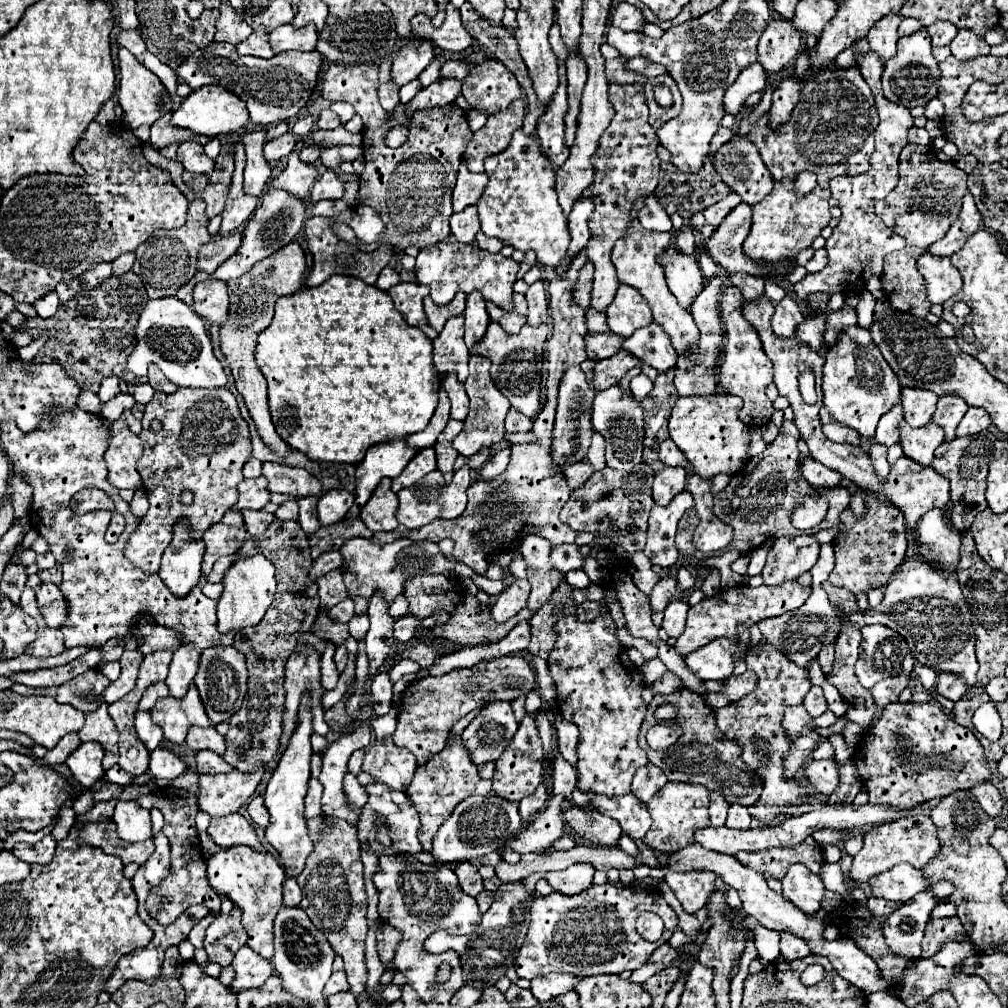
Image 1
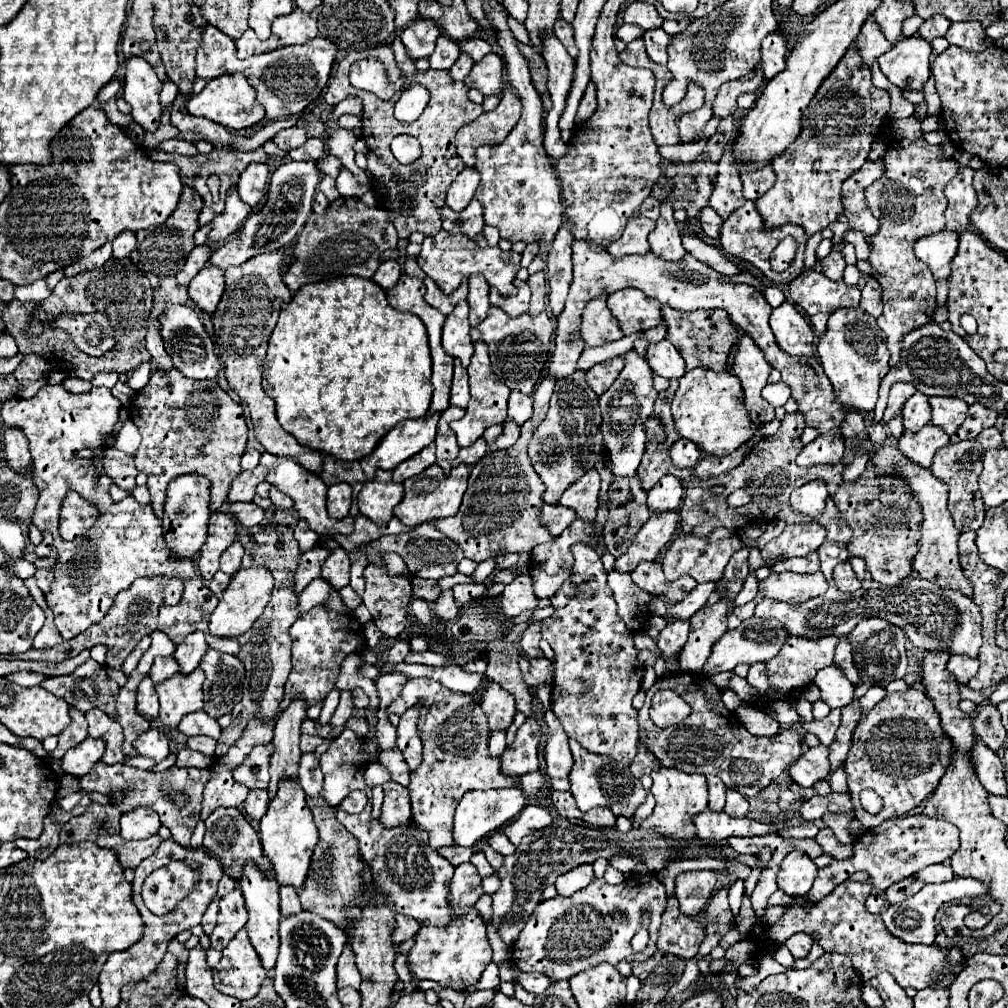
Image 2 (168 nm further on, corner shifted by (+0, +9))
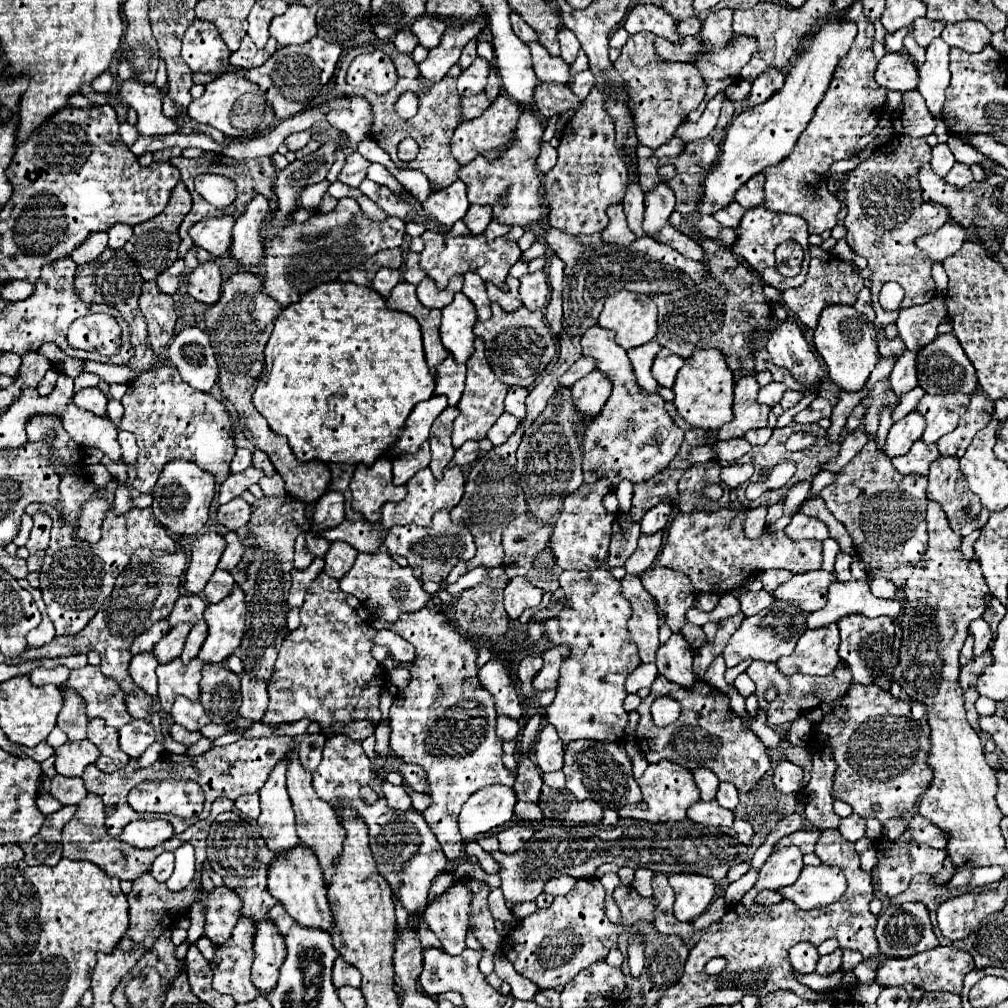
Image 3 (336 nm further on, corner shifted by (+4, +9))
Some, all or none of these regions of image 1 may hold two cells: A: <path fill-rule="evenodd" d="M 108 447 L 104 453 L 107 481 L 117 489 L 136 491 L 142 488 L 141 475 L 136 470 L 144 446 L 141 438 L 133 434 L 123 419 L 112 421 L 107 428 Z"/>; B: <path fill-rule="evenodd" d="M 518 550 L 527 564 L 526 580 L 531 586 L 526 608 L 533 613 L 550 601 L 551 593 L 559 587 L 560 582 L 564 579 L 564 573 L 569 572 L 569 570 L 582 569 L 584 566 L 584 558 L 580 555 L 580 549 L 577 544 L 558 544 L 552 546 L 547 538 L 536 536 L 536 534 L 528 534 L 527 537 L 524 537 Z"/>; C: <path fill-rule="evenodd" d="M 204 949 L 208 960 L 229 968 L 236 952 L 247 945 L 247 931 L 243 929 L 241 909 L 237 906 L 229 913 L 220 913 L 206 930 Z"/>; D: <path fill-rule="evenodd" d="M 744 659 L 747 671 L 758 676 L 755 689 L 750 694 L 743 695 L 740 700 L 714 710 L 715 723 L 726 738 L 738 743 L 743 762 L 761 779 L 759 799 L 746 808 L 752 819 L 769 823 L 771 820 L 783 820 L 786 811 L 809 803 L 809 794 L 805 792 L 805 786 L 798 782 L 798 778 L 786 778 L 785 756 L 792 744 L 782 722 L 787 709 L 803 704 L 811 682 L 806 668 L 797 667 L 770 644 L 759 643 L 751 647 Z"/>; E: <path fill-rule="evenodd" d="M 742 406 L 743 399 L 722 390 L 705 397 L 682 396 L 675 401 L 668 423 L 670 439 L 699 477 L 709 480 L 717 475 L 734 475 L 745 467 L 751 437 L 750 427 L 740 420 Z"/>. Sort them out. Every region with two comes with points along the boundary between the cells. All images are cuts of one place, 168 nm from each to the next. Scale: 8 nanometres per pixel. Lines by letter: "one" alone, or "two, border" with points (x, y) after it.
A: one
B: two, border (552, 546), (548, 554), (549, 562), (563, 573)
C: one
D: one
E: one

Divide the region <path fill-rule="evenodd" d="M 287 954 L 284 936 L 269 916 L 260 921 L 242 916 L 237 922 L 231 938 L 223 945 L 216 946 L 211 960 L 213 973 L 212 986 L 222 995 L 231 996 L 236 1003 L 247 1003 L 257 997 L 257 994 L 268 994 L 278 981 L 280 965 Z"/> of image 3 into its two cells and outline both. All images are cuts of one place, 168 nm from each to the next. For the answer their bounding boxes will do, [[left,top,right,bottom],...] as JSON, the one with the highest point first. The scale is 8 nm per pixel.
[[211,916,259,1003],[251,916,287,994]]

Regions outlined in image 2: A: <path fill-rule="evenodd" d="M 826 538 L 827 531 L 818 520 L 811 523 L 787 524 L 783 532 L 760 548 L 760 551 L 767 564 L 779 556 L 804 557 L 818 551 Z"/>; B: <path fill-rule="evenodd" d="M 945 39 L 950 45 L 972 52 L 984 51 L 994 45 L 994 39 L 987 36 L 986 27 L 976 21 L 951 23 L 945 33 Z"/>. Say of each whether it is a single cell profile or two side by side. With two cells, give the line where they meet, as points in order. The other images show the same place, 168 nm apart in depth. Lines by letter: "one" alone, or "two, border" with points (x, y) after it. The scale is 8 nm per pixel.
A: one
B: one

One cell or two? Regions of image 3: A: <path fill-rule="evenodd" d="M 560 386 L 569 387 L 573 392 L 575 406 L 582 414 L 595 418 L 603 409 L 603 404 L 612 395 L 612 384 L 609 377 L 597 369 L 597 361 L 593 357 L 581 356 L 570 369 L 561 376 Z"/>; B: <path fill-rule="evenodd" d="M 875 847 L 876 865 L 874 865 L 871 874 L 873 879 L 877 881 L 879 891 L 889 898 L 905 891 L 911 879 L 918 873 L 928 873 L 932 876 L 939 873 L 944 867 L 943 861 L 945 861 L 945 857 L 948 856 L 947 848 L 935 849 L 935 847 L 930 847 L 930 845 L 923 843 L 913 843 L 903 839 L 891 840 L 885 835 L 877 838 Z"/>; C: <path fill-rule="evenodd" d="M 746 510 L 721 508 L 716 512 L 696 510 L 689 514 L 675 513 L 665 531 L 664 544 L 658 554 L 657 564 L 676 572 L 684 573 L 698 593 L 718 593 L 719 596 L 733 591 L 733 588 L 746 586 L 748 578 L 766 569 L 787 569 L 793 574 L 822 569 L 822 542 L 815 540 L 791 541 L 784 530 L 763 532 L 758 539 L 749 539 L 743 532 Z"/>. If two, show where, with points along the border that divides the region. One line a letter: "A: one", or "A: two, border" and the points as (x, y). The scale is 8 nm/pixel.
A: two, border (596, 368), (593, 368), (579, 378), (570, 387)
B: one
C: one

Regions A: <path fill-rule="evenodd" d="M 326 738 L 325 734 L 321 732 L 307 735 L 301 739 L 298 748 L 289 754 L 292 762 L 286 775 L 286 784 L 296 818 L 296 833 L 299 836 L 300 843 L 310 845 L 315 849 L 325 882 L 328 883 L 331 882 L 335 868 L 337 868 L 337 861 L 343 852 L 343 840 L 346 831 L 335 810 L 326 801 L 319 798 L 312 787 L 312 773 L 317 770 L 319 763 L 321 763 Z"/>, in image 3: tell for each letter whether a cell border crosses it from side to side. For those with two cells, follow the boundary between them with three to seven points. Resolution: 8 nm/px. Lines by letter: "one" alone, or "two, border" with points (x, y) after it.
A: two, border (298, 748), (297, 759), (311, 774)

